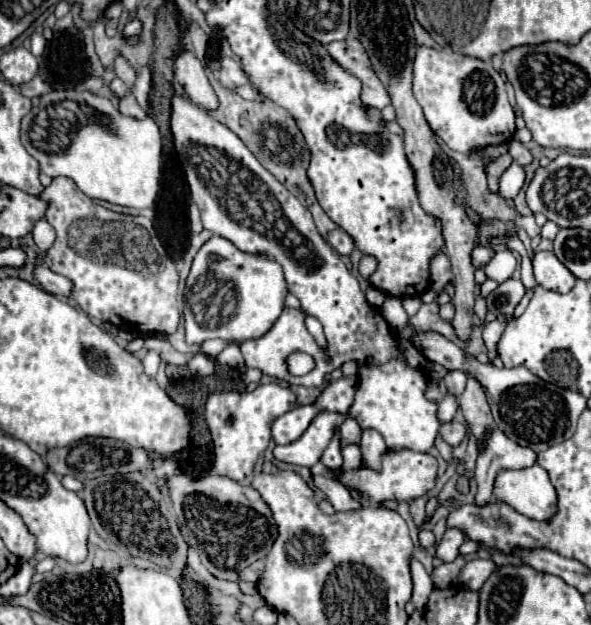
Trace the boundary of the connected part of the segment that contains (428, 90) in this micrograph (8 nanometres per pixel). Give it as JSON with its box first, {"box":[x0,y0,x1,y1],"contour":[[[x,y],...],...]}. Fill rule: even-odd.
{"box":[413,47,515,151],"contour":[[[419,47],[413,65],[413,93],[433,133],[453,151],[481,151],[489,145],[507,143],[515,133],[515,115],[507,101],[505,81],[489,61]]]}

